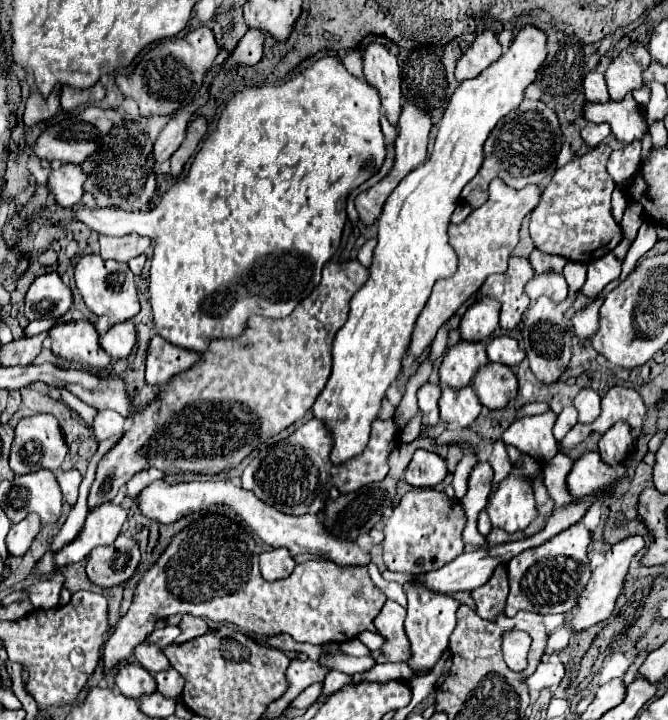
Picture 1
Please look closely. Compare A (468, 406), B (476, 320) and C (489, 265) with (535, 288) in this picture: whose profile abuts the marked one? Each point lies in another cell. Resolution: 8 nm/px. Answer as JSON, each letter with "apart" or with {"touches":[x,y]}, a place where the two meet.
{"A":"apart","B":"apart","C":"apart"}

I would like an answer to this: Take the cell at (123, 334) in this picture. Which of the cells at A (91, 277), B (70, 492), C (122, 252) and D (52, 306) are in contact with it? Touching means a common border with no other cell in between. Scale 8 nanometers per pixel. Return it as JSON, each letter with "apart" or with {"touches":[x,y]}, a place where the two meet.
{"A":{"touches":[121,321]},"B":"apart","C":"apart","D":"apart"}

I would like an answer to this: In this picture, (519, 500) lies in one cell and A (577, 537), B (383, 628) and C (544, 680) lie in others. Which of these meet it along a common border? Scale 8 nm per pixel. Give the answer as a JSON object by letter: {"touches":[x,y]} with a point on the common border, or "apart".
{"A":"apart","B":"apart","C":"apart"}

